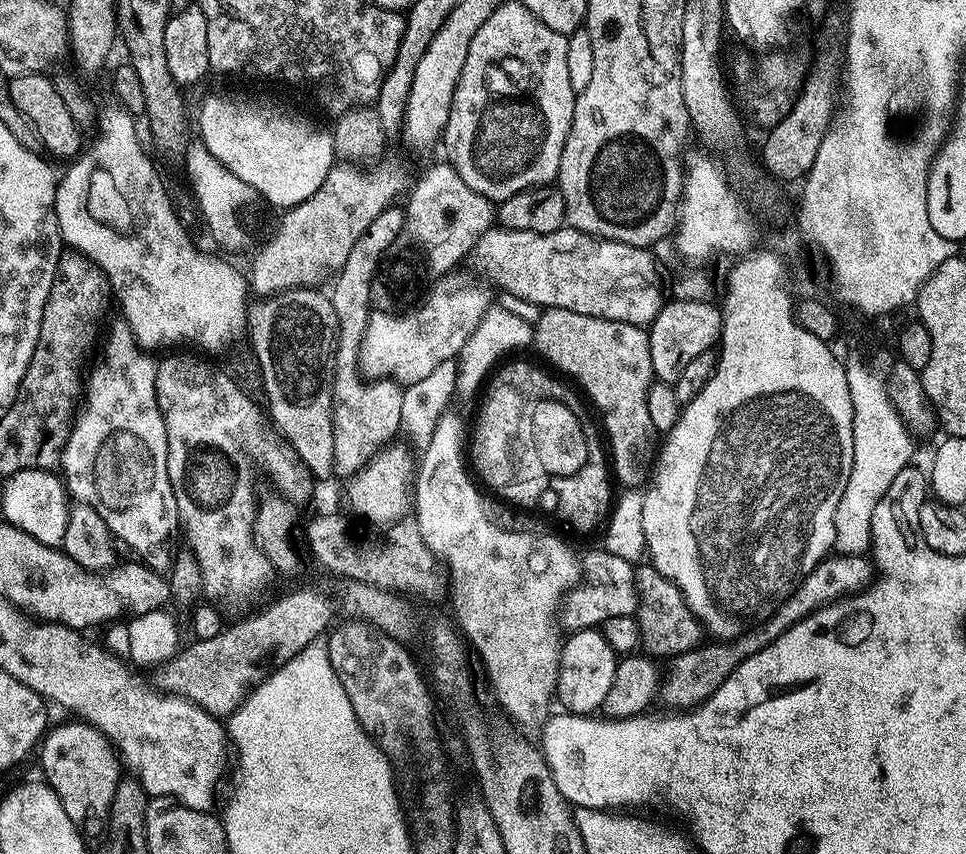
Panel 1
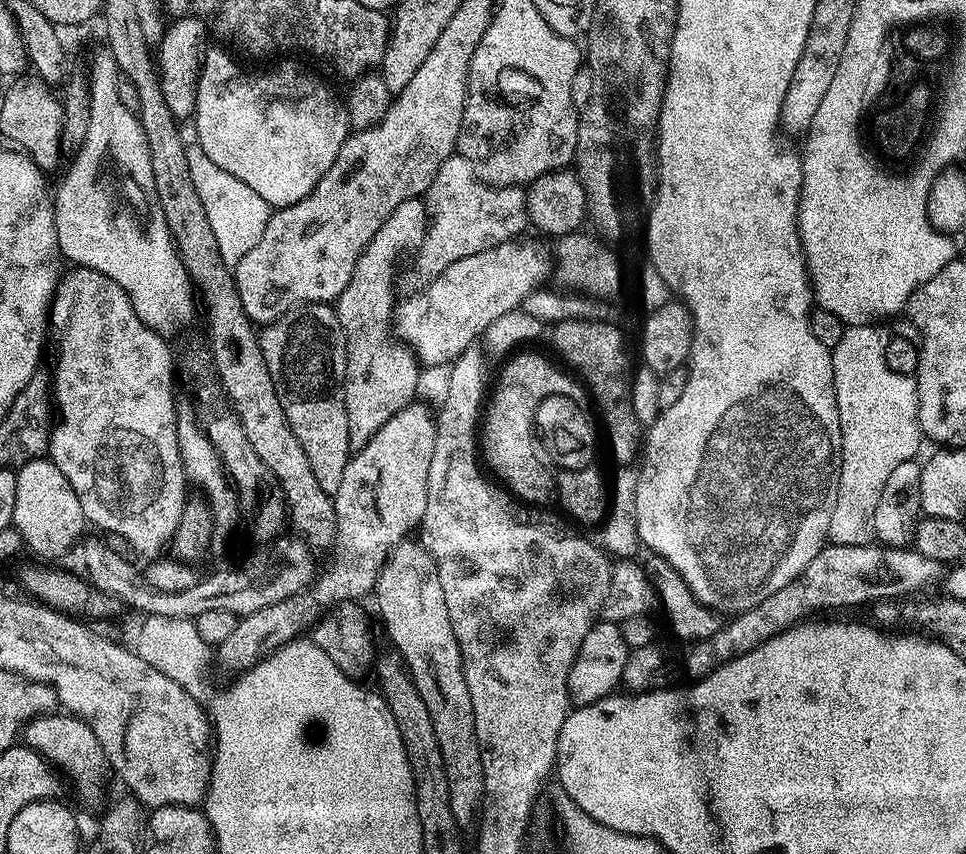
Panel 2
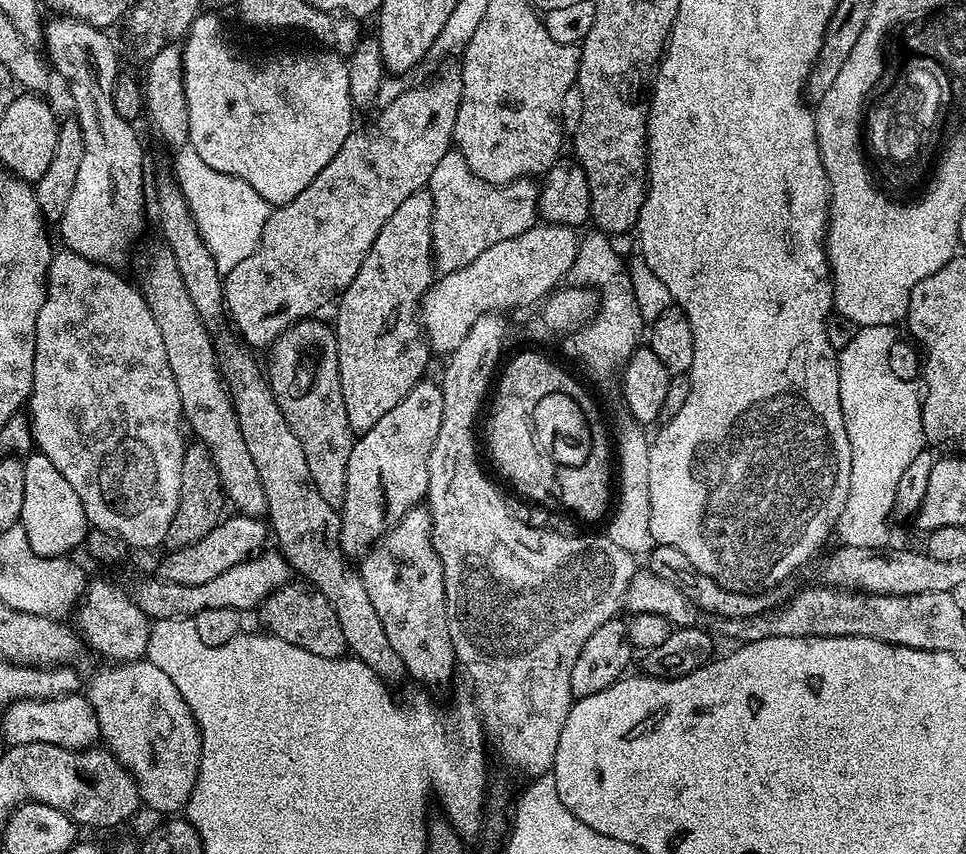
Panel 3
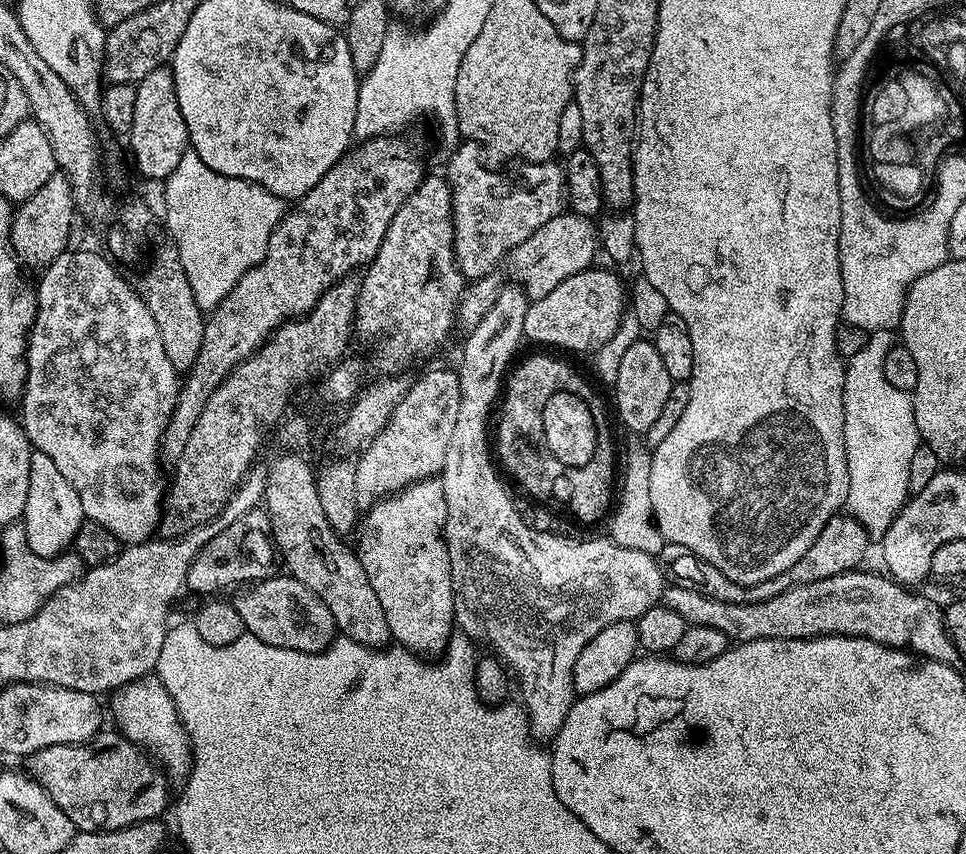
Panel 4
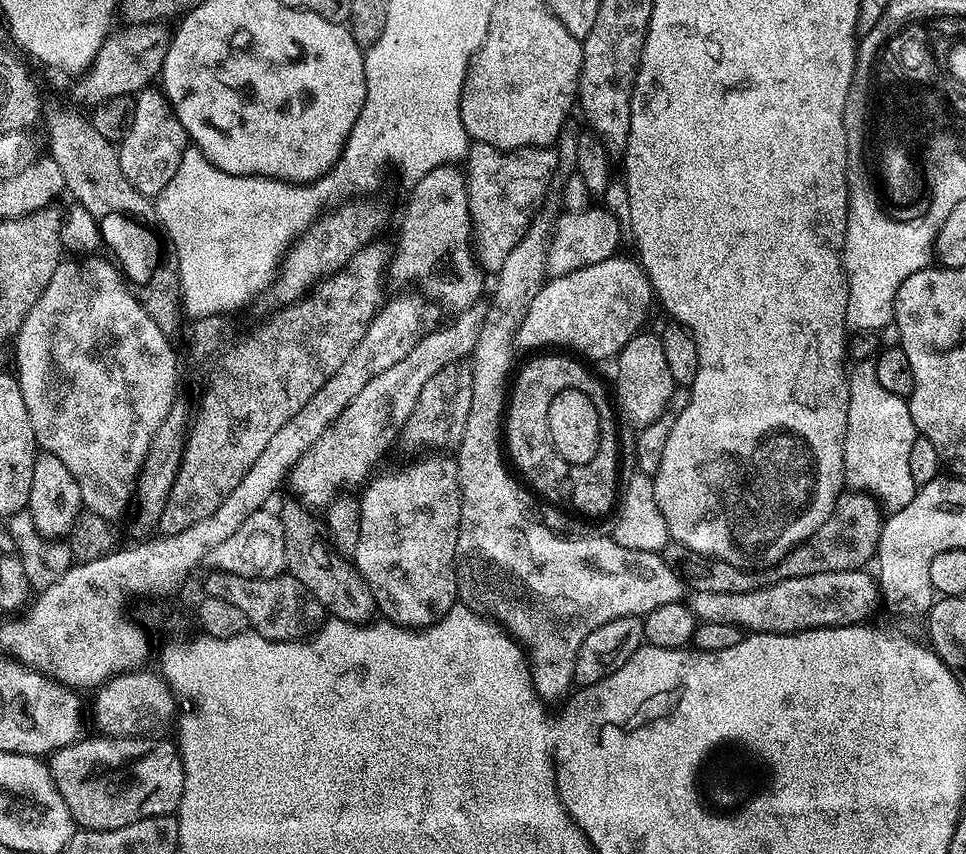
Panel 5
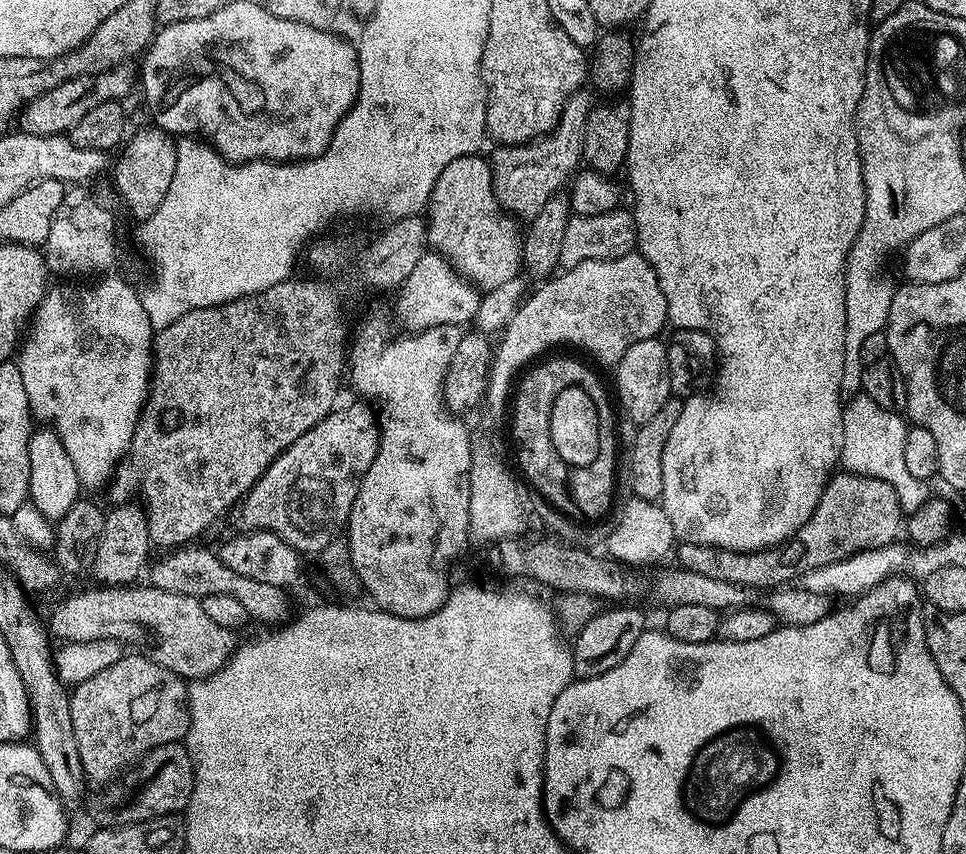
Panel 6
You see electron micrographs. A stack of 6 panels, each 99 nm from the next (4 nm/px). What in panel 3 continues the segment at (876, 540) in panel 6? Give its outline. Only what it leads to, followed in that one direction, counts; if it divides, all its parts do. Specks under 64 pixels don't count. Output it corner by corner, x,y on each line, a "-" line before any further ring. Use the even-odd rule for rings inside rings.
656,544
647,557
646,563
648,563
646,564
647,571
658,574
658,578
666,578
666,582
674,582
683,592
698,598
699,607
707,615
709,612
709,617
712,618
725,620
726,618
757,616
763,612
779,609
781,604
787,604
794,595
794,587
792,588
793,581
791,579
783,580
780,584
776,584
773,588
768,589
767,592
753,594
751,592
726,590
718,582
709,579
703,580
700,573
685,561
682,550
674,550
674,546
666,546
665,544

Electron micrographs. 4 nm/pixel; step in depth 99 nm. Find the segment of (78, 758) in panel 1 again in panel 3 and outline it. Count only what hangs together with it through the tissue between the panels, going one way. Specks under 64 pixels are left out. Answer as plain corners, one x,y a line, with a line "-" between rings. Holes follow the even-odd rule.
73,694
53,700
15,700
6,709
4,716
4,744
26,742
50,742
63,748
91,748
100,740
100,727
96,711
87,695

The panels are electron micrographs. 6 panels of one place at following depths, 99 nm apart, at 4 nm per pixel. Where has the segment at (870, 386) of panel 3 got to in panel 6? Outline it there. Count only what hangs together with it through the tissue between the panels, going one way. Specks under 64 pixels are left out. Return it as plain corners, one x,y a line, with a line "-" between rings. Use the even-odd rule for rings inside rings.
863,394
844,404
844,425
842,438
844,445
840,451
840,464
847,471
862,474
870,478
882,478
882,482
890,482
890,486
898,494
901,509
911,514
919,511
929,500
929,485
925,481
914,478
906,467
906,458
902,458
902,446
906,442
909,425
904,424
905,417
899,412
891,412
878,402
874,402

